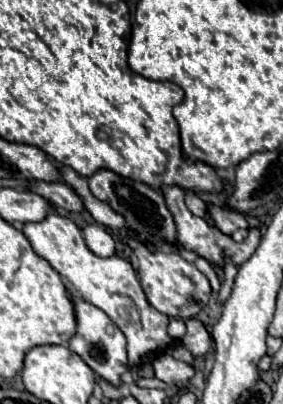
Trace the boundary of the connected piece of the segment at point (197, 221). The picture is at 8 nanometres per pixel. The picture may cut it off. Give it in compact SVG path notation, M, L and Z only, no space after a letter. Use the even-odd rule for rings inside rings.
M161 186L161 192L163 192L165 204L167 204L167 208L169 208L169 212L173 214L173 220L175 220L177 240L179 240L187 250L193 250L195 254L203 256L205 260L223 264L223 256L231 256L235 264L241 264L241 262L245 262L245 260L255 252L255 248L259 246L259 240L261 240L259 226L253 226L251 232L249 232L249 236L247 236L247 240L241 242L241 244L237 244L237 242L233 242L227 234L223 234L223 232L217 230L217 228L213 230L203 218L197 218L197 216L193 216L193 214L187 210L187 206L185 206L185 202L183 202L183 192L185 192L183 188L179 188L179 186Z

